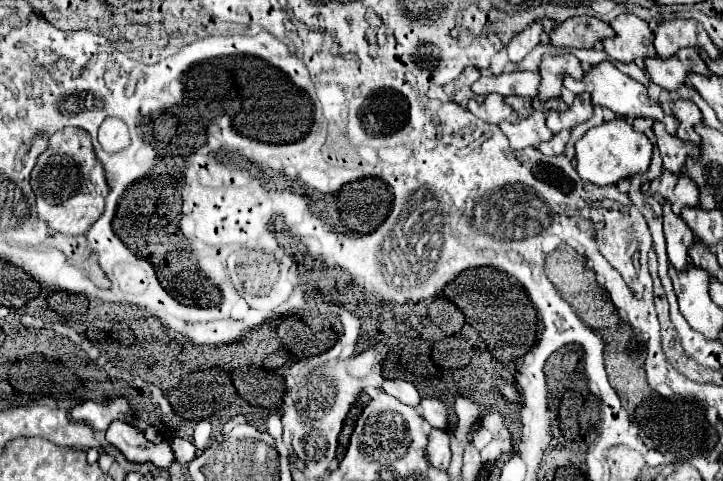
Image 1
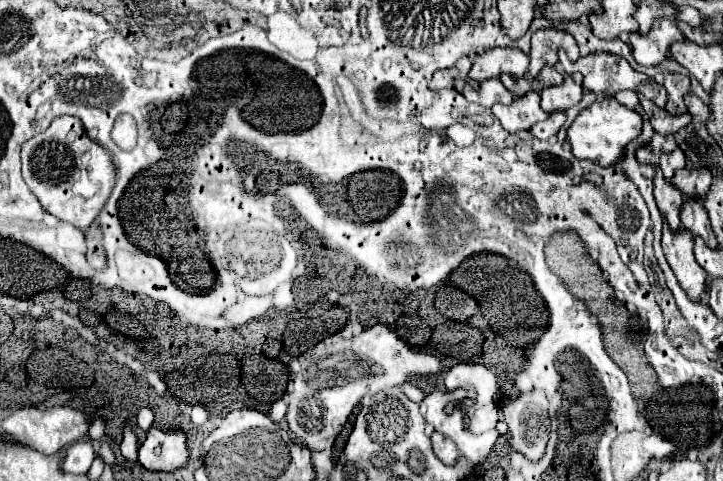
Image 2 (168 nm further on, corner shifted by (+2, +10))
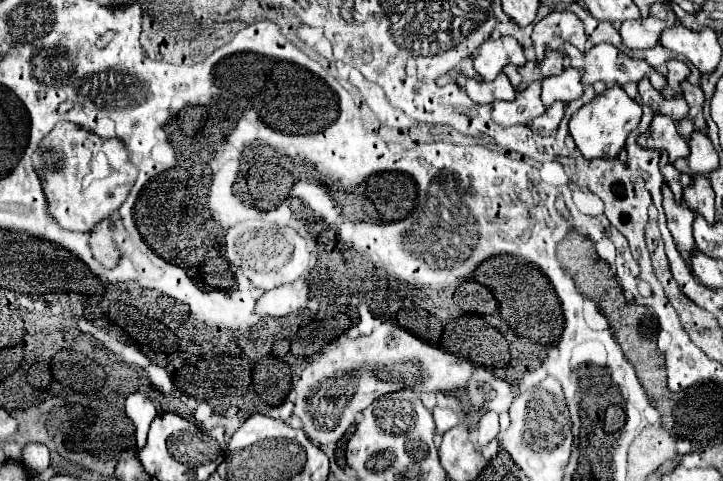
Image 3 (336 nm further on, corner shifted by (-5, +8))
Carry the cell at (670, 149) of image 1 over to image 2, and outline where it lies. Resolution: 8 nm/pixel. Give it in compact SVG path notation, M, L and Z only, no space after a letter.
M638 93L638 99L644 107L644 113L650 117L650 123L654 127L654 131L662 133L662 135L674 135L678 133L678 129L686 127L690 123L690 113L678 113L678 115L672 115L668 113L666 109L660 109L654 105L654 101L646 99L642 93Z

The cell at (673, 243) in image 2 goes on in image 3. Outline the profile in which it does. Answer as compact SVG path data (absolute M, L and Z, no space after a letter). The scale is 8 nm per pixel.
M663 185L663 209L667 215L667 227L673 235L677 251L689 259L693 253L697 253L695 241L693 241L693 219L695 213L685 207L685 203L675 203L673 193L667 185Z

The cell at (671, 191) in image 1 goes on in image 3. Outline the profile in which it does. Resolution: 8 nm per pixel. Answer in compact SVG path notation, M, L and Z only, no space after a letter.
M655 115L653 123L651 123L651 129L647 135L647 147L657 149L657 151L667 151L671 163L689 155L689 145L677 133L675 121L669 117L663 117L663 115Z

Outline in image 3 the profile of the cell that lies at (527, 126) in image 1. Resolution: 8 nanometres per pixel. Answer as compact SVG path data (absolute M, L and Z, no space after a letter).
M531 83L525 91L517 93L515 101L495 101L493 119L499 125L529 125L535 117L543 115L545 107L541 103L541 83Z

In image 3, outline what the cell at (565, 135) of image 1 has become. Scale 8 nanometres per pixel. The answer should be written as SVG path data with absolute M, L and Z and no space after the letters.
M557 101L541 117L533 119L531 127L537 135L553 135L553 133L557 133L559 123L561 123L563 117L565 117L565 105Z

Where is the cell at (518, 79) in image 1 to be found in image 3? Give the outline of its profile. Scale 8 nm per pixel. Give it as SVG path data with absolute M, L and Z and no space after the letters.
M497 37L487 39L473 57L475 71L483 77L483 81L493 81L505 65L523 67L527 63L523 55L523 47L513 37Z

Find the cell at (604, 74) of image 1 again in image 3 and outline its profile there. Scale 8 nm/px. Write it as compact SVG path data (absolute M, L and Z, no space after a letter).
M565 43L563 53L571 59L571 65L573 65L575 69L583 71L583 77L581 77L583 85L593 85L593 83L597 83L597 81L603 81L605 85L611 87L611 85L625 85L625 83L629 83L629 81L639 83L643 77L649 77L651 85L653 85L657 91L663 91L663 87L667 85L665 77L663 77L661 73L657 73L653 67L647 67L647 63L645 63L643 59L627 57L627 55L623 55L619 49L615 49L613 45L609 45L609 43L599 43L599 45L595 45L593 49L589 49L589 51L585 51L585 53L577 51L571 43Z

